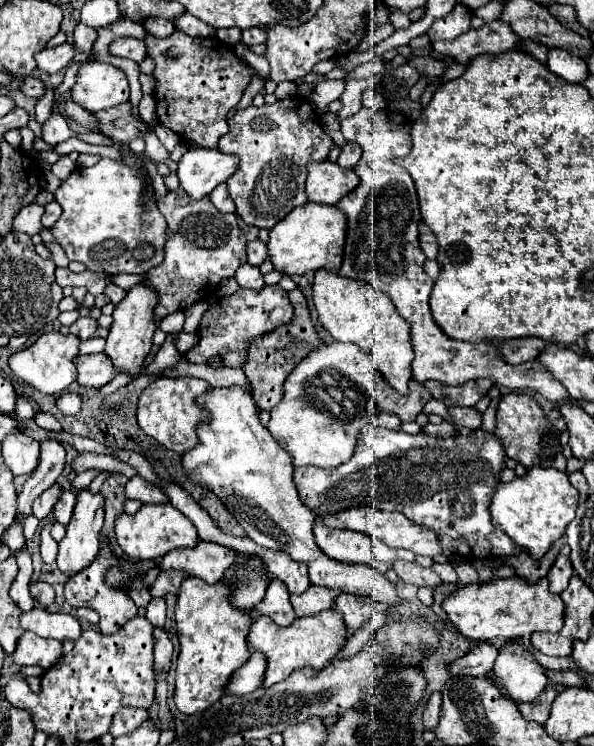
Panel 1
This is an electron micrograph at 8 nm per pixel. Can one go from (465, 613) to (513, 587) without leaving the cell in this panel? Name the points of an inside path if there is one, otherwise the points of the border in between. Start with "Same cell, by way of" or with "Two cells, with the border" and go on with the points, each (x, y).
Same cell, by way of (492, 603)

